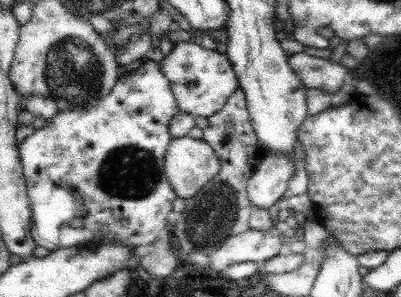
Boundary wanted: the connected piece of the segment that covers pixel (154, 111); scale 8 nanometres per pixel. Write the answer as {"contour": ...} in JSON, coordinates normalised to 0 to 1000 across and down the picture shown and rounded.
{"contour":[[[367,202],[354,226],[324,249],[312,246],[294,259],[292,283],[267,327],[257,327],[237,360],[182,374],[150,374],[132,391],[127,414],[115,414],[107,434],[90,438],[77,461],[67,461],[55,481],[45,481],[45,512],[57,566],[57,596],[67,620],[70,670],[80,714],[77,798],[97,832],[112,832],[135,848],[140,838],[264,822],[292,815],[312,828],[369,825],[409,791],[409,764],[416,758],[416,724],[431,707],[431,677],[439,670],[436,640],[421,616],[409,579],[409,535],[426,485],[429,458],[419,444],[421,401],[436,397],[449,380],[436,320],[424,293],[424,276],[409,256],[392,209]]]}

